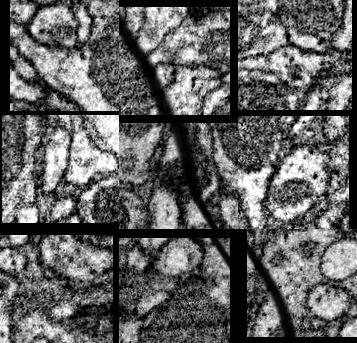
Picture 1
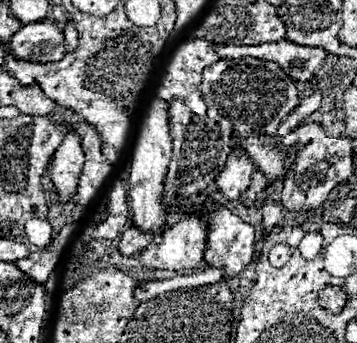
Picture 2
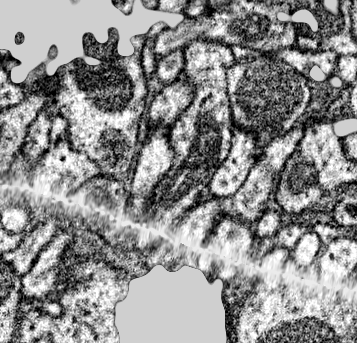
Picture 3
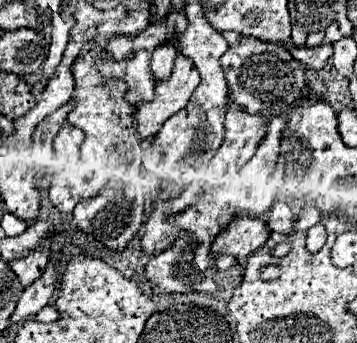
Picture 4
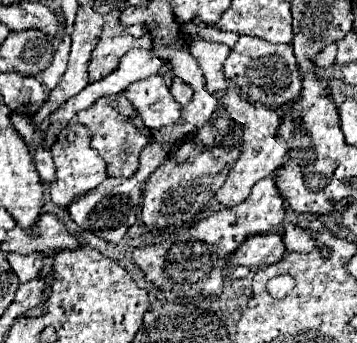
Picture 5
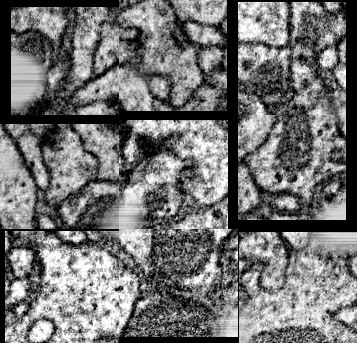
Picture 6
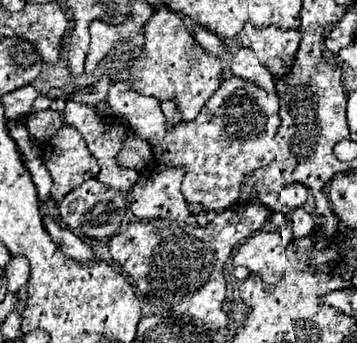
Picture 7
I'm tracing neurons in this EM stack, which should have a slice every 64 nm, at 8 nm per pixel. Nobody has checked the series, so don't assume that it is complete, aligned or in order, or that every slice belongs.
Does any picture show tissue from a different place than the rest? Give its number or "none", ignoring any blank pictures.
none

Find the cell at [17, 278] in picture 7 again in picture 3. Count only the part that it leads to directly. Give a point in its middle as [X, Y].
[22, 260]

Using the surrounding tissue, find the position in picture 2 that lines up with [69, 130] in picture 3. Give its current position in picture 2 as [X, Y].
[107, 142]

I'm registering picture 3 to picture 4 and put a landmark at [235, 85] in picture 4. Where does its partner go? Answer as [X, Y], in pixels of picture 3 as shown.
[239, 94]

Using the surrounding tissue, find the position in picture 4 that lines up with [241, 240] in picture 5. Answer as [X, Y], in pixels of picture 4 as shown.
[232, 224]

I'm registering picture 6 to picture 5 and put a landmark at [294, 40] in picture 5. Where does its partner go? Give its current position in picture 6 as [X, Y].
[292, 48]

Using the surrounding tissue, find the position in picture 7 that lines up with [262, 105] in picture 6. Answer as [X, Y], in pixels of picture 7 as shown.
[272, 92]

